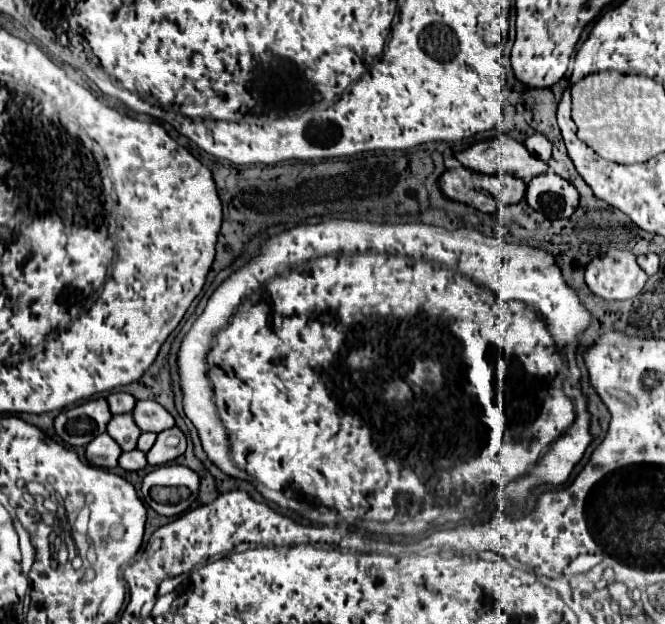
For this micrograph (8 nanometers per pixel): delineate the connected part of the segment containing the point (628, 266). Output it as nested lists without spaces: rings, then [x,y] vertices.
[[[610,249],[586,265],[588,289],[608,301],[626,301],[640,295],[648,275],[636,263],[630,251]]]

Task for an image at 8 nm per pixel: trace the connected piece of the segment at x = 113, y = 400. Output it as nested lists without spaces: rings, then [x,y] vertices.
[[[112,393],[108,397],[108,405],[110,405],[114,415],[130,413],[134,409],[134,405],[136,405],[136,399],[130,393]]]

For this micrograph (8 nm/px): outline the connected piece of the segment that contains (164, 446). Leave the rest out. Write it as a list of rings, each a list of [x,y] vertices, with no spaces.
[[[172,427],[168,431],[162,431],[154,447],[146,453],[148,465],[158,467],[158,465],[170,463],[176,457],[180,457],[184,451],[186,451],[186,435],[178,427]]]

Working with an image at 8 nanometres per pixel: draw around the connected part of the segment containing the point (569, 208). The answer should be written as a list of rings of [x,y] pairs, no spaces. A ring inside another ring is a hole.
[[[544,173],[528,183],[528,205],[550,219],[568,219],[578,207],[576,187],[556,173]]]

